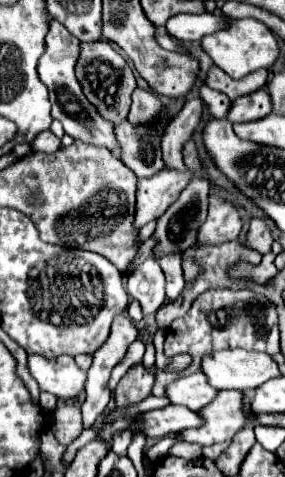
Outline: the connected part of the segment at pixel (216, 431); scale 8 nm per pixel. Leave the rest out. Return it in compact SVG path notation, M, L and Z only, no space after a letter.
M221 390L217 398L199 414L205 418L205 424L181 432L181 436L185 442L197 442L201 446L231 440L247 422L257 422L257 414L245 410L241 390Z

